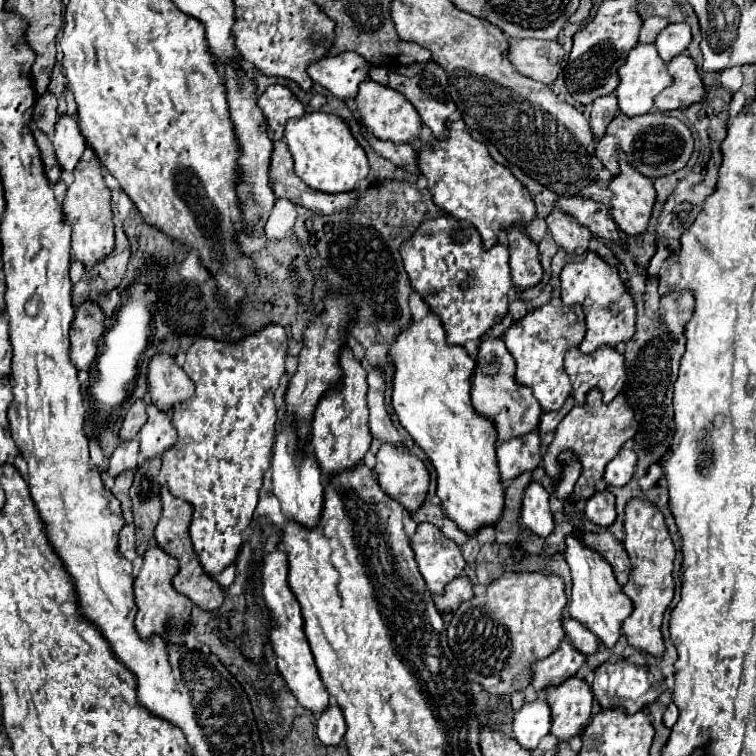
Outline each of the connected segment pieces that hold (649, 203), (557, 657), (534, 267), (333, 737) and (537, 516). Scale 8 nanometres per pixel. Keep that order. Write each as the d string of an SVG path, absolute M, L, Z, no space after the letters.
M621 151L619 163L621 173L609 185L609 189L613 191L611 217L617 227L629 237L643 235L655 205L655 187L651 179L643 177L625 161L625 155Z
M565 637L555 653L551 653L549 657L545 657L533 665L531 685L537 691L541 691L549 685L561 685L565 679L577 675L577 671L585 665L585 661L587 661L587 657L583 653L579 653Z
M519 227L509 229L507 239L509 239L509 253L511 253L513 285L517 289L529 289L537 285L543 277L537 243L533 243Z
M331 705L327 711L323 711L319 715L319 719L317 719L317 737L321 739L321 743L325 747L341 745L345 731L347 731L345 719L343 719L343 713L337 705Z
M533 481L523 497L523 511L521 511L521 523L539 537L549 537L555 523L553 513L549 507L551 493L537 481Z

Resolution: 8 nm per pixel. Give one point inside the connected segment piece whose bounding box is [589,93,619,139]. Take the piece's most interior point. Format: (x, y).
(605, 108)

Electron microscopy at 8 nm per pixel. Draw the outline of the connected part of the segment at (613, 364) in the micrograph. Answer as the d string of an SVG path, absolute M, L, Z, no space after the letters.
M579 347L569 349L565 355L565 371L573 385L577 403L585 403L593 387L603 391L603 403L613 401L625 383L625 357L617 347L599 347L593 355L581 355Z

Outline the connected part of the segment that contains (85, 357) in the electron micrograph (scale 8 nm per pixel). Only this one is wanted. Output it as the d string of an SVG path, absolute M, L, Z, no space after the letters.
M93 301L81 303L71 323L71 361L75 363L77 369L89 369L93 365L103 333L105 333L103 309Z

